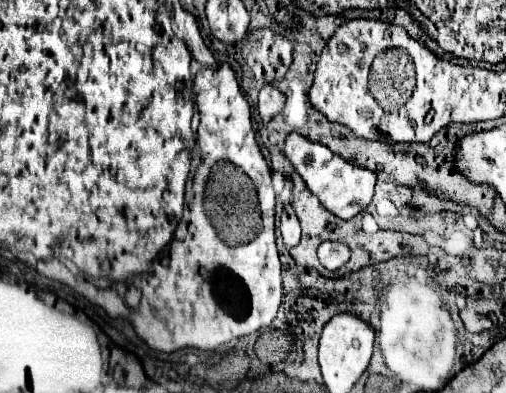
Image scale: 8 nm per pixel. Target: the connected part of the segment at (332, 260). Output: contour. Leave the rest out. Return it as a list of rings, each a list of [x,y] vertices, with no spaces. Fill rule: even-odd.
[[[327,240],[319,246],[319,260],[327,270],[339,270],[349,262],[351,250],[345,242]]]

